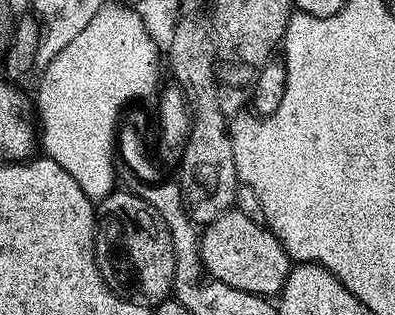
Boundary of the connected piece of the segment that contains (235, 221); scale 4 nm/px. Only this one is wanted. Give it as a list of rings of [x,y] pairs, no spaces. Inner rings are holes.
[[[237,209],[225,211],[216,221],[205,224],[198,240],[198,257],[202,266],[206,268],[206,274],[212,276],[213,279],[224,281],[224,285],[232,289],[240,289],[244,293],[263,297],[281,296],[292,268],[290,254],[284,249],[281,241],[271,233],[270,228],[257,223],[251,217],[246,217]]]

